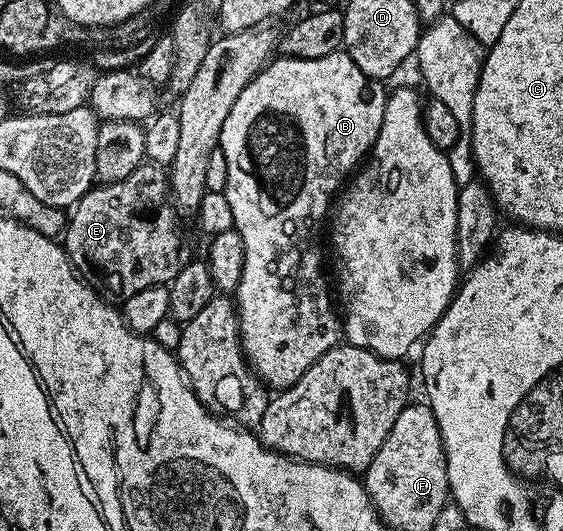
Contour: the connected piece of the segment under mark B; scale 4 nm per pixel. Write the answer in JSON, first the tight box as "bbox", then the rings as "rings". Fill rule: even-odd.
{"bbox":[218,50,389,390],"rings":[[[342,50],[316,60],[283,56],[272,59],[251,79],[249,86],[241,90],[237,102],[233,102],[233,110],[229,110],[229,118],[225,118],[225,126],[221,130],[218,146],[224,152],[227,163],[225,191],[229,198],[229,207],[233,209],[234,229],[241,234],[241,242],[245,242],[245,270],[241,270],[241,282],[233,293],[235,307],[239,314],[239,340],[243,343],[243,355],[246,356],[248,365],[268,389],[282,390],[293,386],[303,377],[305,370],[309,370],[309,366],[313,366],[313,362],[317,362],[321,354],[325,354],[340,343],[344,335],[340,313],[336,305],[335,308],[331,305],[332,289],[331,292],[327,289],[327,280],[323,277],[323,252],[319,249],[323,240],[319,235],[322,232],[324,235],[325,221],[328,219],[333,197],[344,187],[348,177],[360,167],[361,161],[375,144],[377,134],[381,130],[381,118],[385,118],[385,106],[389,95],[388,89],[383,88],[386,87],[380,81],[361,74],[357,62],[353,62],[353,58],[349,58]]]}

